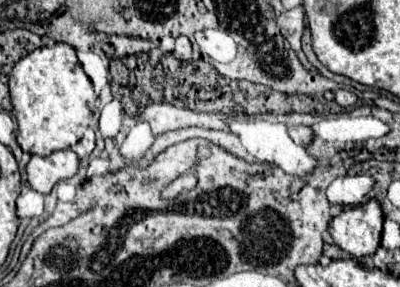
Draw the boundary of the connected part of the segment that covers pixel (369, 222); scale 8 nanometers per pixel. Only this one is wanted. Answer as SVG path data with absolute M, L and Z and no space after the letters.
M376 199L344 209L330 223L334 245L354 257L366 257L380 247L384 213Z

